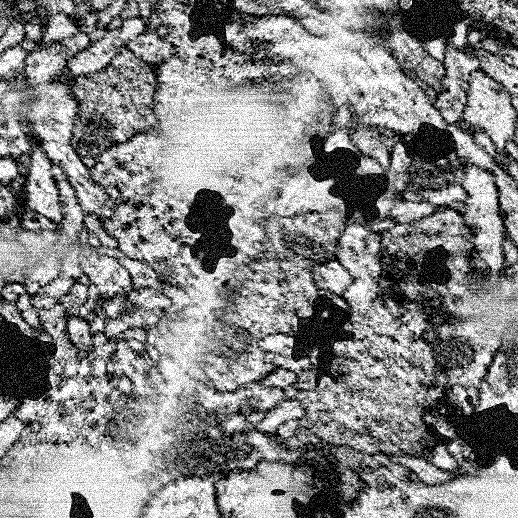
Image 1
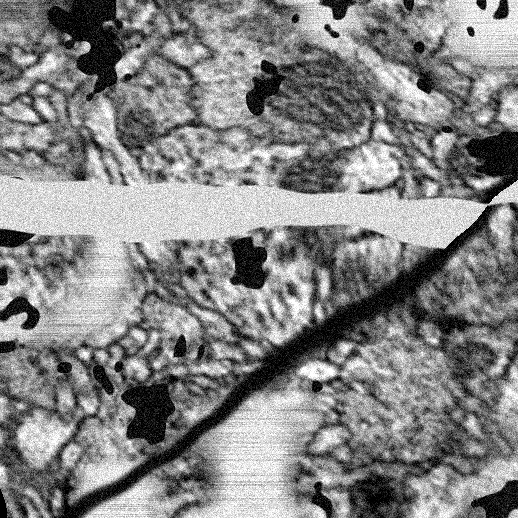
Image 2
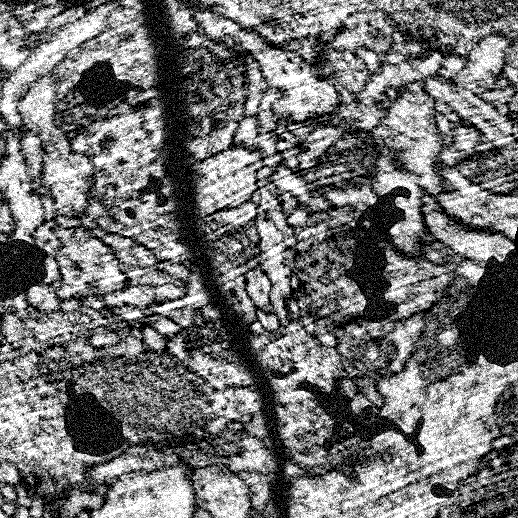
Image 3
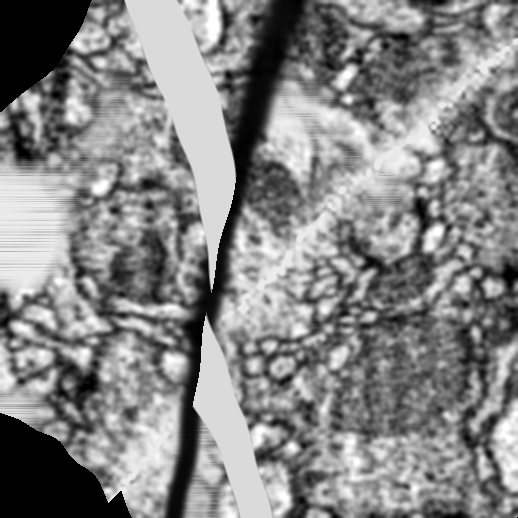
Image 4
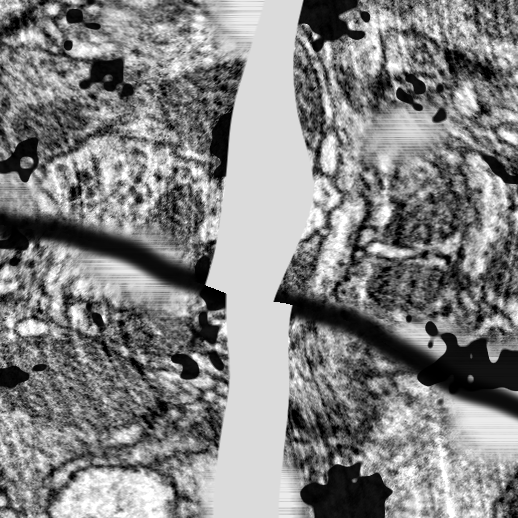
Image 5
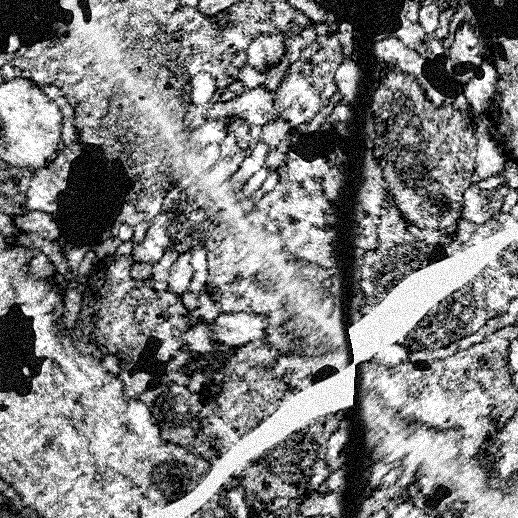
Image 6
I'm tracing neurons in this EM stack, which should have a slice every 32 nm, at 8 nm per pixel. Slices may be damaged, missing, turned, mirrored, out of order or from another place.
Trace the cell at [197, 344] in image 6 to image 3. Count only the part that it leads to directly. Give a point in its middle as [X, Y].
[271, 323]

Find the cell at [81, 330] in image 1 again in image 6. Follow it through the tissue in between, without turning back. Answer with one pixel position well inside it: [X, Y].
[267, 48]

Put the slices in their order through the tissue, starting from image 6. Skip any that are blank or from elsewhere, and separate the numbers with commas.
6, 5, 4, 3, 2, 1

